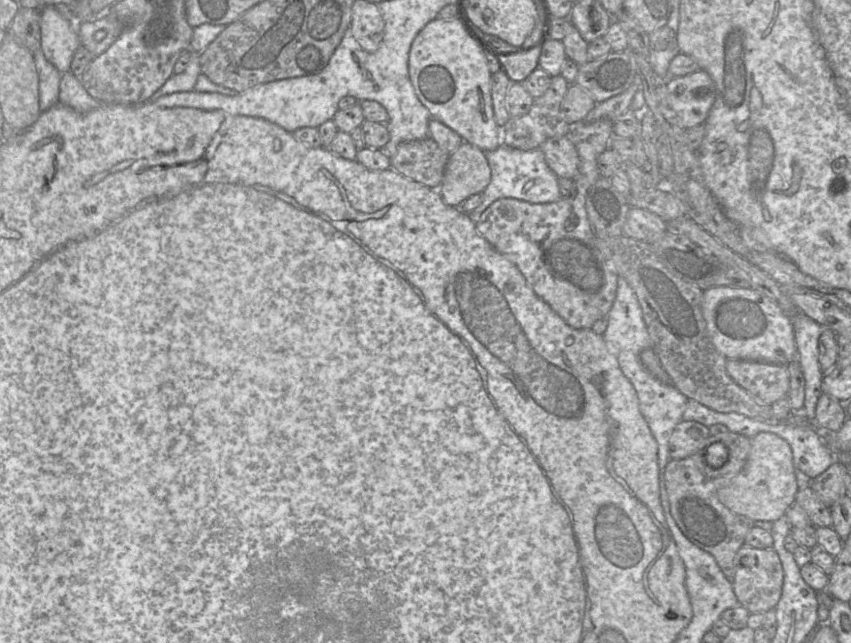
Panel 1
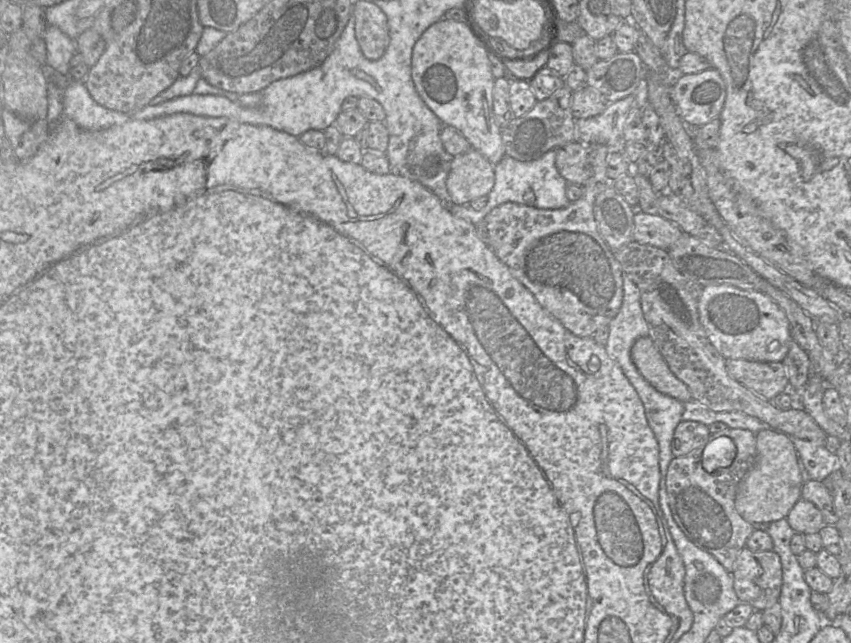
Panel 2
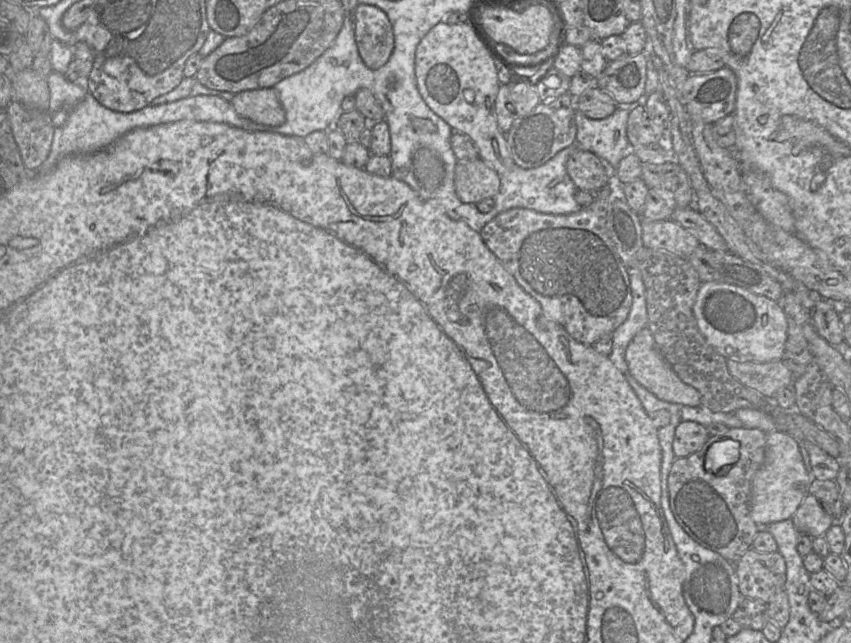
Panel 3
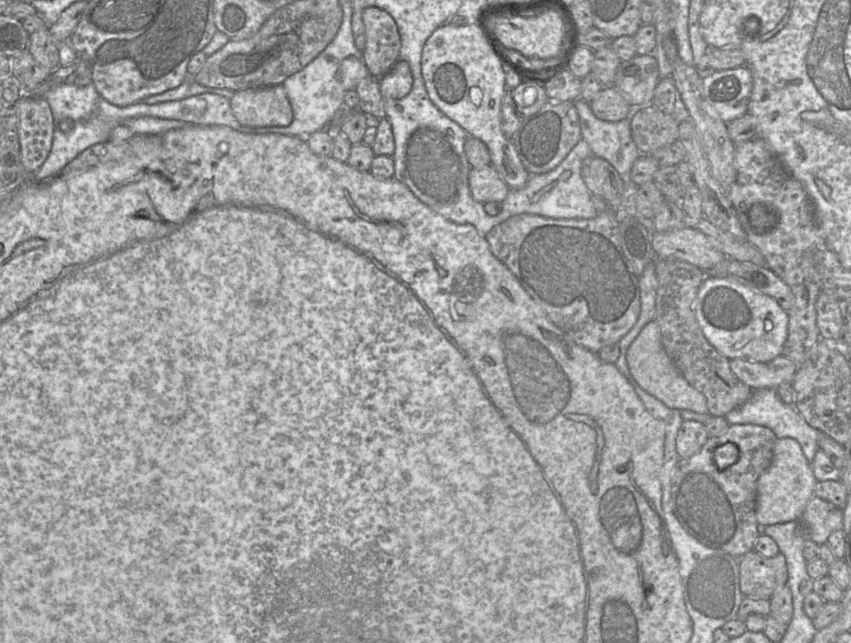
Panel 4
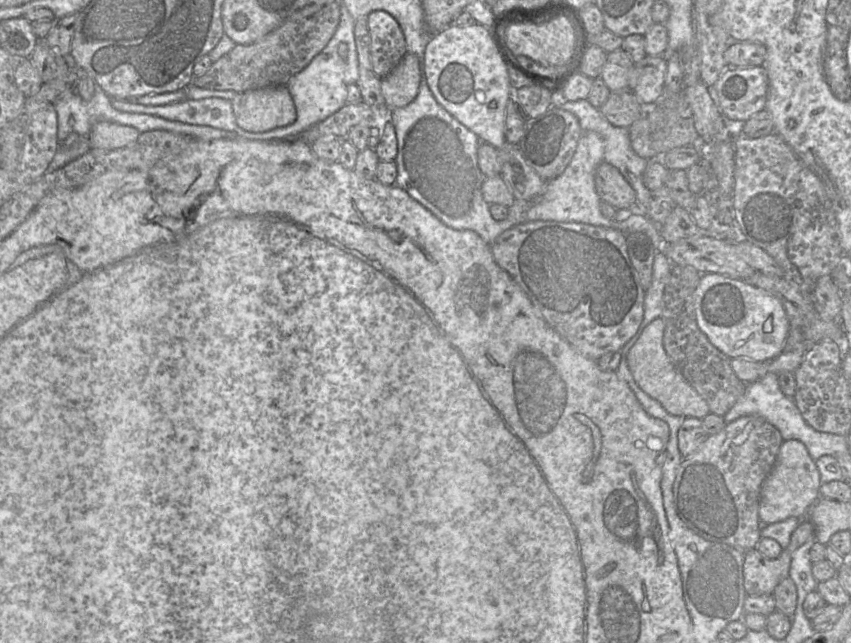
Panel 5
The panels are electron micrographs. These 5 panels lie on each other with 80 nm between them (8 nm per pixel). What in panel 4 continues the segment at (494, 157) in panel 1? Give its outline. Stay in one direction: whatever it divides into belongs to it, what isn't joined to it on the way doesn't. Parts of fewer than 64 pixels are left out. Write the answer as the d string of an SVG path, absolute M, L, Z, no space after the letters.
M581 139L553 170L543 174L530 174L525 186L520 189L510 189L502 204L500 224L512 216L519 214L534 214L554 219L590 219L598 215L595 210L591 192L581 176L583 161L593 156L586 141Z

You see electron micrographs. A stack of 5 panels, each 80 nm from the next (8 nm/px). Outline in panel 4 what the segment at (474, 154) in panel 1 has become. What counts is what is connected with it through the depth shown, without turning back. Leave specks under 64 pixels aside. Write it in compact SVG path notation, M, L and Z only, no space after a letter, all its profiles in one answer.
M493 166L472 168L468 186L472 197L480 203L503 202L510 188Z

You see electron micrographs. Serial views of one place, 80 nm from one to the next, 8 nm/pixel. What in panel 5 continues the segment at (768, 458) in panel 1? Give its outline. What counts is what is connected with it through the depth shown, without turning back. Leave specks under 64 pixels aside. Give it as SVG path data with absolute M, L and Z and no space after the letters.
M799 440L781 444L774 466L762 484L759 519L767 524L790 517L803 519L812 505L820 498L820 473L806 446Z

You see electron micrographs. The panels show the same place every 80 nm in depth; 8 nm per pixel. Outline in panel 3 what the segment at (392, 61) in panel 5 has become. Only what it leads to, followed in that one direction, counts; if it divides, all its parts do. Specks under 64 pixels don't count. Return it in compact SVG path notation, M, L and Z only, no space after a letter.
M355 4L354 36L359 55L369 69L377 70L388 62L394 49L394 34L381 9Z

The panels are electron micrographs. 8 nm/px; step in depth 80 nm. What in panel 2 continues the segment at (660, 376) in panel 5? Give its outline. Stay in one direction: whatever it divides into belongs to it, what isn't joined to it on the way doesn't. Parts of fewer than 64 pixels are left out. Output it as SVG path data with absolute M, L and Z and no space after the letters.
M649 336L638 338L633 344L630 354L640 374L657 391L681 402L692 399L688 387L671 371Z

